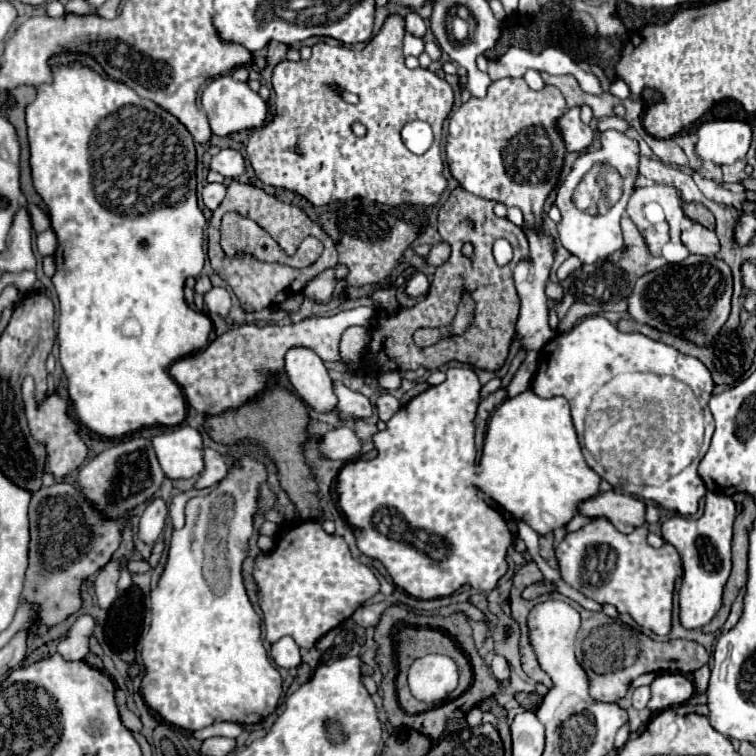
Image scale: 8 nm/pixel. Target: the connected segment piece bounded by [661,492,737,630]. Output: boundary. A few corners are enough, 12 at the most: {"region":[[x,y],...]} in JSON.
{"region":[[707,492],[701,518],[661,526],[683,562],[679,618],[703,628],[721,608],[737,506]]}

